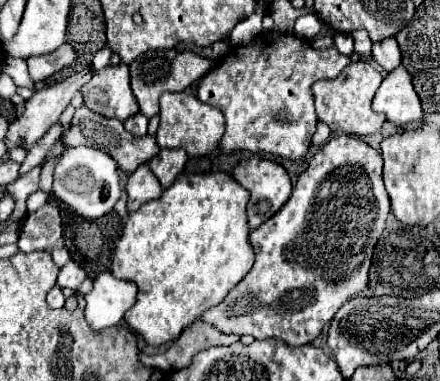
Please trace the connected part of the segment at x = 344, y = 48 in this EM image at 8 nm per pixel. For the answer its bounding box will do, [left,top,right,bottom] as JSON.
[335,34,353,56]

